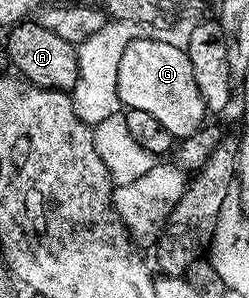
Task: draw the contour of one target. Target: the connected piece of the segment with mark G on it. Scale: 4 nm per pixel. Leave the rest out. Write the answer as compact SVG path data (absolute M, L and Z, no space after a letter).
M161 36L137 39L127 44L119 63L118 96L122 107L155 116L155 120L171 132L174 140L191 137L207 122L203 96L199 96L199 88L195 88L188 53L175 48L175 44L167 44Z

